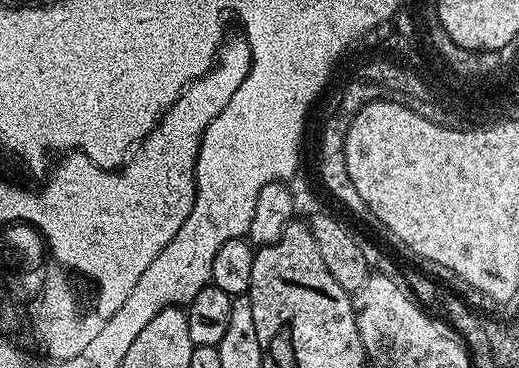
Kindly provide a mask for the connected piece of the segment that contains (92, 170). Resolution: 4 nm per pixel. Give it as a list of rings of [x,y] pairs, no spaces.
[[[233,36],[229,37],[223,43],[222,49],[218,52],[214,69],[209,70],[203,78],[199,78],[198,81],[193,82],[193,84],[166,109],[166,115],[162,117],[162,120],[154,126],[152,133],[150,133],[139,145],[135,153],[135,156],[137,156],[134,162],[127,161],[121,168],[105,170],[94,163],[88,155],[82,151],[78,151],[76,154],[69,155],[67,159],[64,159],[59,164],[59,168],[57,169],[58,174],[55,174],[54,180],[45,194],[41,194],[38,198],[26,198],[26,202],[22,202],[22,210],[16,211],[16,213],[22,214],[22,218],[26,218],[30,215],[31,223],[35,225],[41,235],[52,240],[52,248],[56,250],[56,254],[58,254],[60,258],[69,258],[68,265],[72,266],[72,268],[76,268],[76,272],[78,272],[80,276],[84,276],[84,272],[88,272],[88,274],[94,274],[94,278],[98,278],[98,280],[104,284],[104,306],[102,306],[102,310],[106,310],[106,318],[114,315],[123,306],[124,301],[128,300],[128,296],[134,294],[137,280],[140,280],[144,272],[150,269],[152,260],[154,260],[164,247],[167,246],[169,240],[175,238],[176,232],[180,230],[180,225],[184,224],[184,220],[188,218],[188,213],[192,210],[192,204],[194,203],[194,196],[197,190],[197,170],[195,164],[199,156],[199,146],[202,141],[204,141],[204,135],[208,128],[208,124],[212,124],[212,120],[216,120],[216,116],[224,108],[224,104],[228,104],[232,100],[232,95],[236,93],[236,88],[240,84],[244,84],[244,80],[250,71],[250,47],[246,45],[245,37],[237,37],[238,38],[233,38]]]

